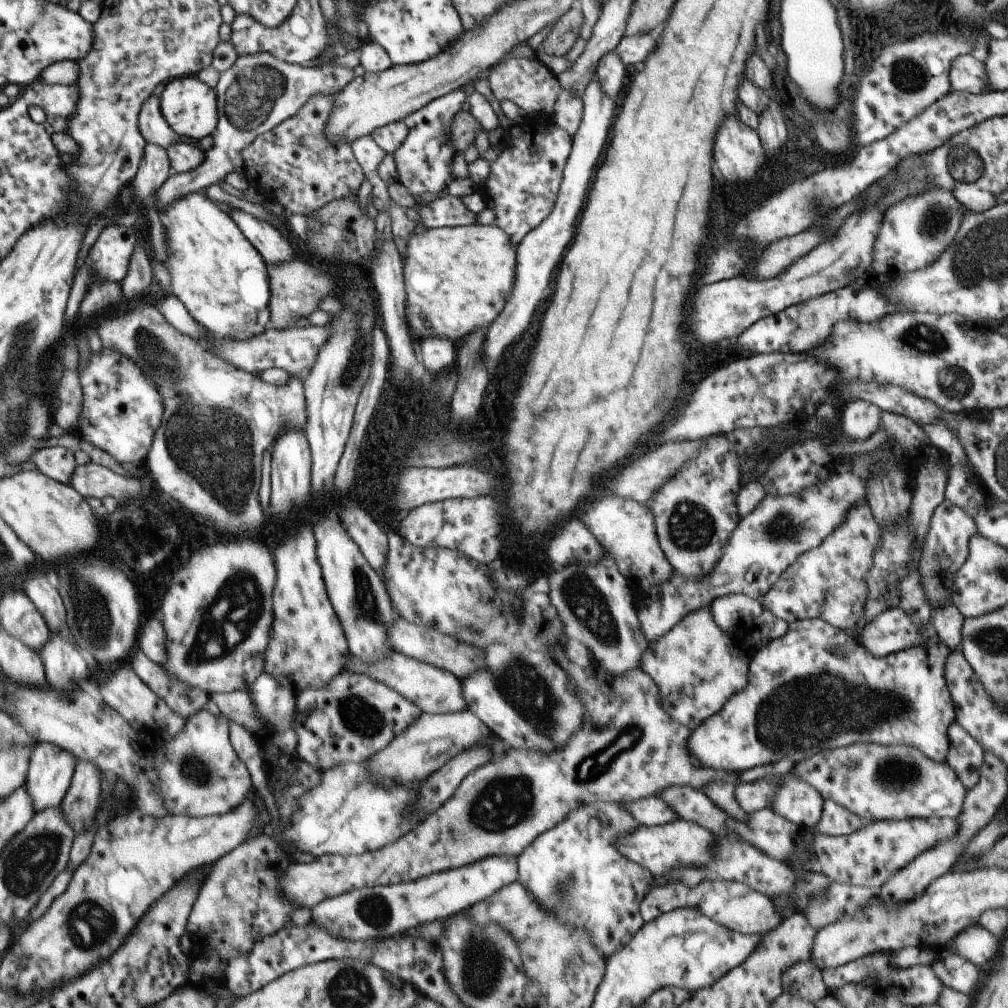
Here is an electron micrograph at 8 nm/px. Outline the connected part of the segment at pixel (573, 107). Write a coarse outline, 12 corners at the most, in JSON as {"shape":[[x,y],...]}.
{"shape":[[561,89],[553,122],[570,137],[582,117],[582,102]]}

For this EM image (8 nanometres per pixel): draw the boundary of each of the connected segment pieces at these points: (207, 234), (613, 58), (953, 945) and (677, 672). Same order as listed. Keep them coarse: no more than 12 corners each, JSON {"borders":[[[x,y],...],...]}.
{"borders":[[[197,192],[160,218],[175,298],[211,335],[267,330],[266,264]],[[613,51],[604,54],[594,78],[601,92],[615,100],[625,66]],[[981,926],[950,939],[949,953],[975,966],[997,956],[997,938]],[[710,606],[641,655],[668,715],[689,730],[745,686],[751,651]]]}

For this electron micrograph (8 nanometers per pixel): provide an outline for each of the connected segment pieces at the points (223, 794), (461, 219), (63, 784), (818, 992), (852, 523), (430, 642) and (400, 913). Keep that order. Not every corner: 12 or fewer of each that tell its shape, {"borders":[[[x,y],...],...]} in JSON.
{"borders":[[[213,708],[154,760],[166,811],[228,813],[252,788]],[[449,195],[419,205],[427,229],[474,225],[476,214]],[[37,743],[26,786],[36,811],[62,806],[77,758]],[[809,961],[788,968],[782,988],[814,1003],[828,994]],[[865,500],[762,596],[787,624],[864,625],[881,536]],[[395,618],[387,642],[459,680],[485,666],[483,652]],[[516,859],[323,899],[309,923],[344,941],[399,936],[515,880]]]}

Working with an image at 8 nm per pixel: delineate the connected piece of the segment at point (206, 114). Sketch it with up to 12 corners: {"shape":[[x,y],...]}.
{"shape":[[196,75],[165,82],[159,110],[187,141],[214,132],[216,94]]}

